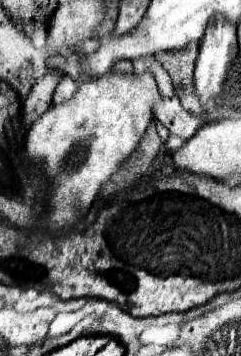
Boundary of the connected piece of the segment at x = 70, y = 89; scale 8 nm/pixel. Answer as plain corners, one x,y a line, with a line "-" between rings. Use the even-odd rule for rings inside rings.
63,75
61,81
59,81
59,85
57,85
57,89
55,89
55,93
53,93
53,105
59,105
59,103
71,99
73,93
75,93
75,89
77,89
75,79

